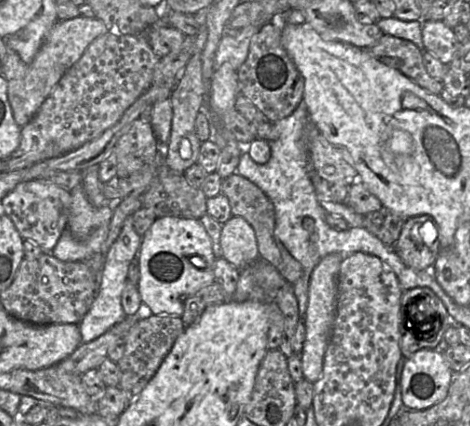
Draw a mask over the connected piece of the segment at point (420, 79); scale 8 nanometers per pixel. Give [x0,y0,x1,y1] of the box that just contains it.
[361,34,441,95]

